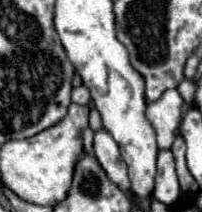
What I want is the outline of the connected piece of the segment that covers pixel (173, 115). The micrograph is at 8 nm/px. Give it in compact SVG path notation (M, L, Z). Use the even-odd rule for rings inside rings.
M169 89L161 99L147 105L147 119L157 131L159 149L169 149L179 133L183 119L183 99L177 89Z

